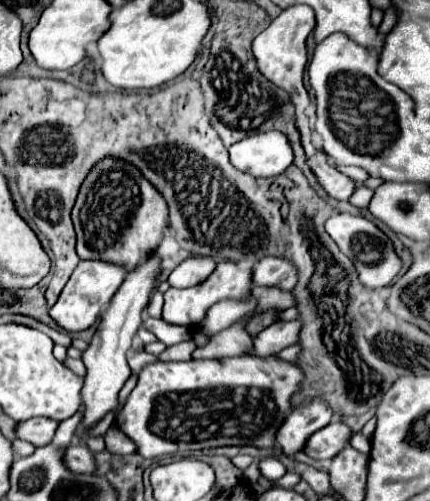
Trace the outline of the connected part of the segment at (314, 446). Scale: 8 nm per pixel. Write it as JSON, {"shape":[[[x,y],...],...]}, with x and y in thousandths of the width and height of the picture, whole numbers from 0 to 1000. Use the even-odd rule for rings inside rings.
{"shape":[[[767,842],[763,850],[726,866],[726,874],[716,874],[702,902],[730,918],[772,918],[800,894],[809,874],[814,874],[814,854],[805,846]]]}

